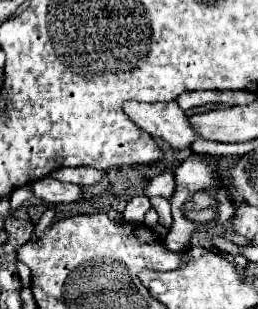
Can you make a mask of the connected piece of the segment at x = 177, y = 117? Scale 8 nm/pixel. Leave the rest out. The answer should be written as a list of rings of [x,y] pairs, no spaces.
[[[177,101],[171,103],[125,103],[127,115],[149,135],[163,137],[173,149],[189,149],[195,139],[199,139],[199,133],[189,123],[189,117],[183,113],[183,109],[177,105]]]

